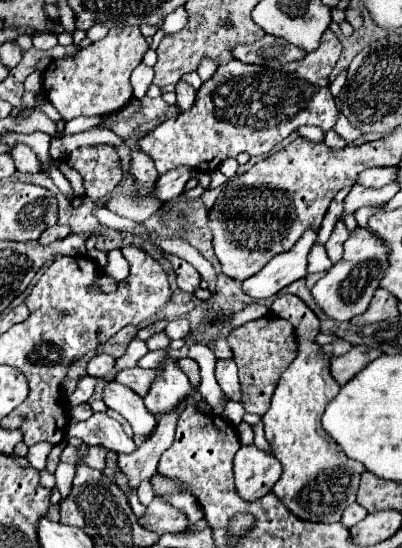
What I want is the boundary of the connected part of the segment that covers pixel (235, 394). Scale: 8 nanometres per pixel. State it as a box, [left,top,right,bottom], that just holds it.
[216,359,242,403]

